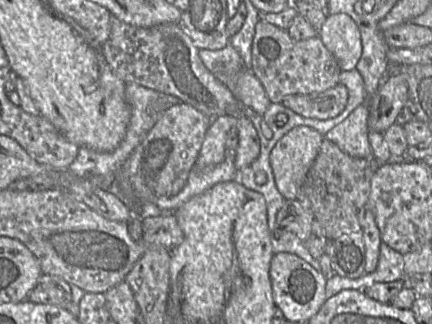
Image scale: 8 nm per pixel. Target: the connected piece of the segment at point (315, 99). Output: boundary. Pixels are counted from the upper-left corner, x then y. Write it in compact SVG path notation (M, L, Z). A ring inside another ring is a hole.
M338 83L323 92L287 96L281 104L303 117L325 120L339 115L347 102L348 90Z

